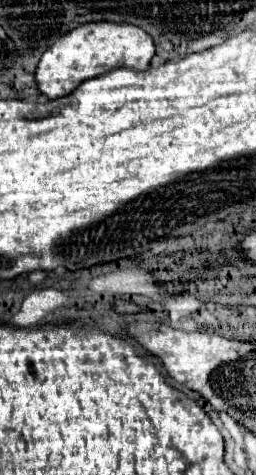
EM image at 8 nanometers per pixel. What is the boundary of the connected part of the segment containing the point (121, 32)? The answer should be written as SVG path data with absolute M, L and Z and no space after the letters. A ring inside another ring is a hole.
M107 21L86 23L80 25L78 29L68 31L50 49L46 49L36 67L34 77L42 95L46 95L48 99L58 99L72 93L82 81L94 79L118 67L146 71L150 67L152 57L154 57L154 41L144 29L128 23Z

